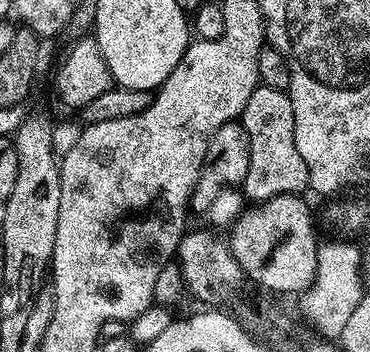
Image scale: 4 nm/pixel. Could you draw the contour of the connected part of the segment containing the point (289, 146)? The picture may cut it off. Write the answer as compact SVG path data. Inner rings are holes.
M258 86L251 98L247 98L247 106L242 110L239 121L250 138L250 165L243 183L244 195L250 201L260 202L271 196L281 196L284 192L300 193L301 187L304 189L308 185L309 175L303 158L299 158L299 150L295 150L295 110L291 110L288 91Z

